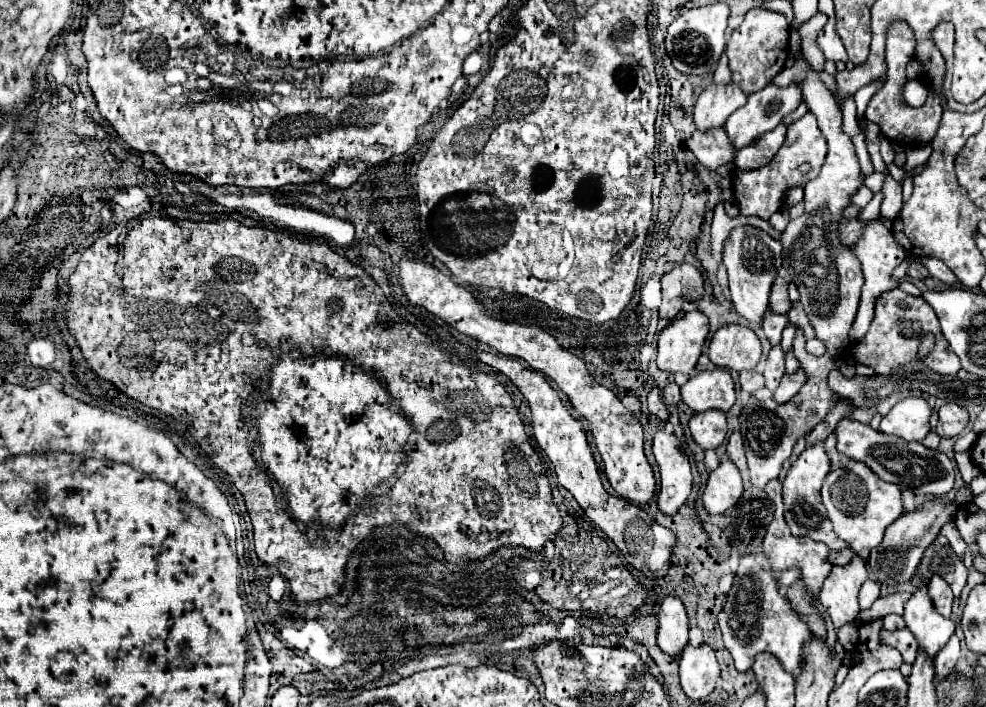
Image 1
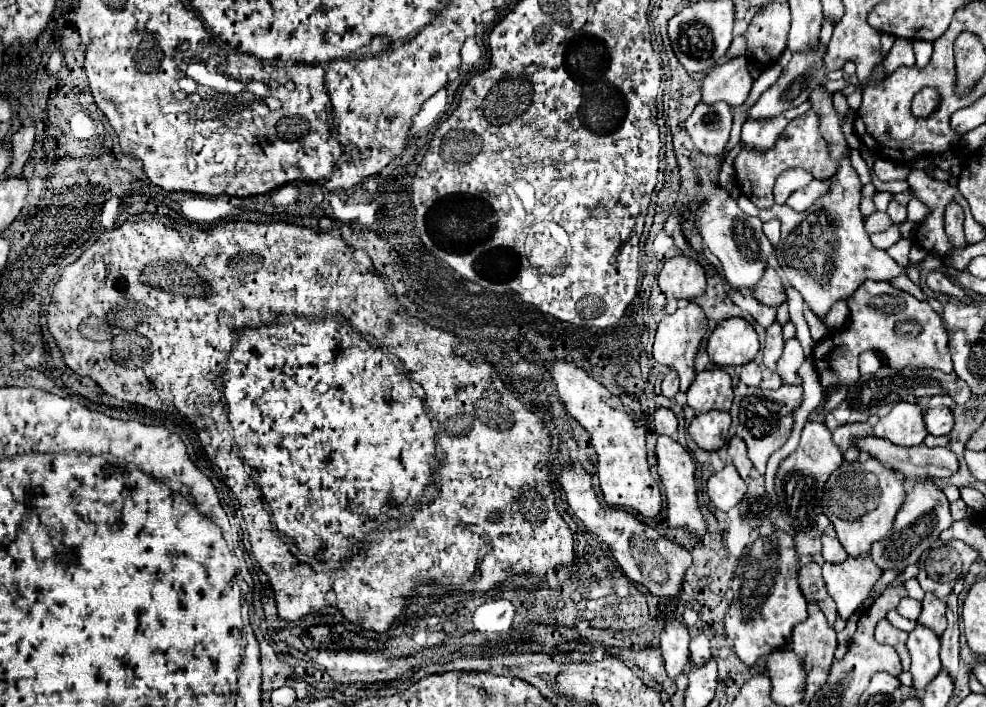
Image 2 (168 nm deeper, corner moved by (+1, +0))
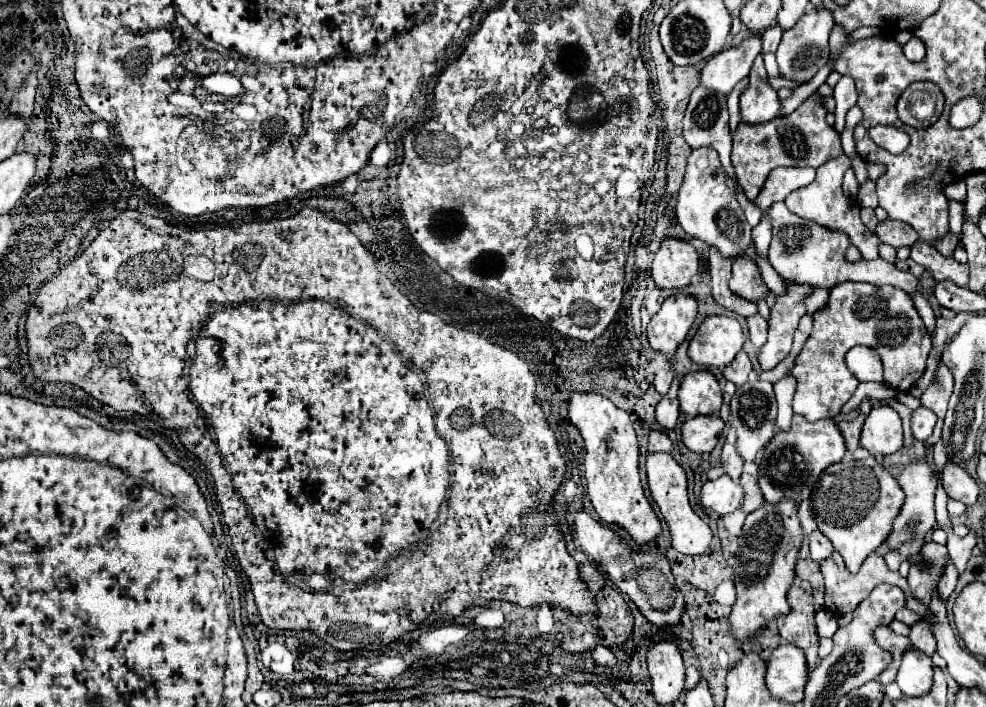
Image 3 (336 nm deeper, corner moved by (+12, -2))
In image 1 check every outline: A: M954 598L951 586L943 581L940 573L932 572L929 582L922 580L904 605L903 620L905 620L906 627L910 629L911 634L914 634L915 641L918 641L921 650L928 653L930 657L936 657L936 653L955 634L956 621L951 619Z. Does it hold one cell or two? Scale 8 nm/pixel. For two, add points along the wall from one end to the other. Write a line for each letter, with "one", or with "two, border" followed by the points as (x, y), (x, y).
A: two, border (929, 582), (928, 592), (934, 608), (943, 616), (950, 618)

